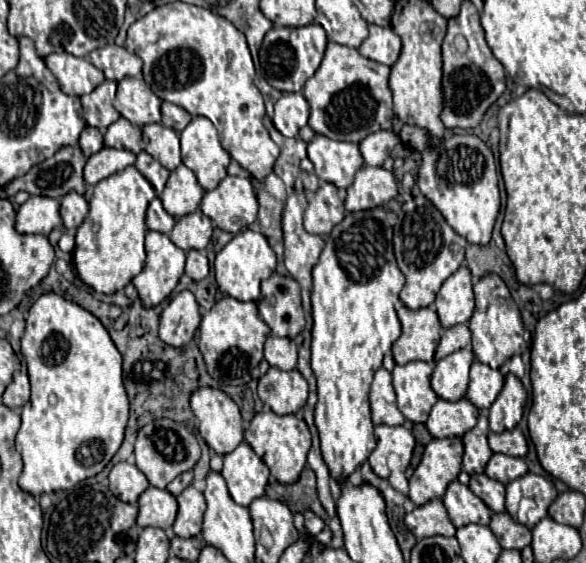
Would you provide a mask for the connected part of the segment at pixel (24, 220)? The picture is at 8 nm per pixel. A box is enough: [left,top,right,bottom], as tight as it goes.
[16,197,62,235]

